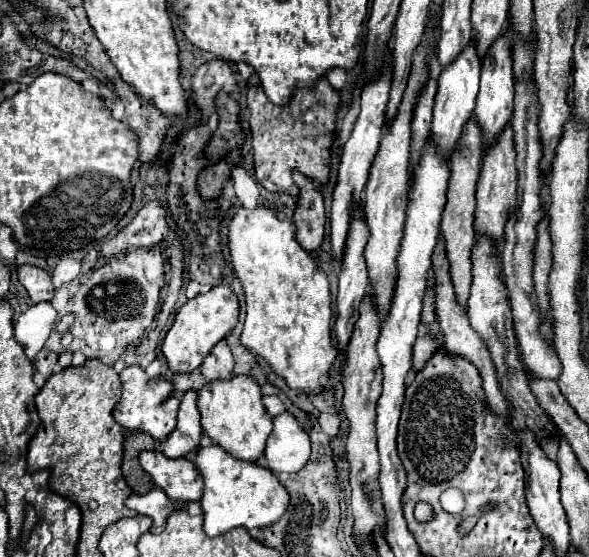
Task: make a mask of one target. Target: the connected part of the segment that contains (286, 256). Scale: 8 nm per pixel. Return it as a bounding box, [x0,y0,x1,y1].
[228,206,338,394]

